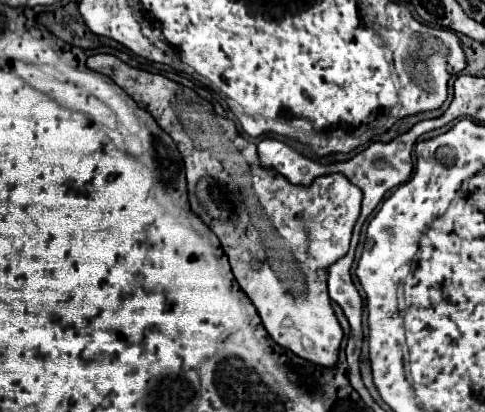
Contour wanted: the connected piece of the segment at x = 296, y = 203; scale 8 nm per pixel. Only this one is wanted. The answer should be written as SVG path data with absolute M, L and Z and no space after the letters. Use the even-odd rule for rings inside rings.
M109 53L91 55L87 67L111 77L141 109L151 113L163 129L169 123L179 123L185 129L185 133L169 135L185 161L191 207L197 215L205 217L205 211L195 197L195 183L199 177L215 177L235 193L235 207L239 211L237 223L221 223L221 229L213 229L213 233L223 241L233 275L261 315L267 333L283 347L289 337L295 355L317 365L335 367L339 361L343 329L327 295L323 277L327 269L317 269L317 257L311 253L307 253L305 259L305 247L303 253L295 251L293 257L289 257L289 249L293 241L297 241L297 229L309 237L309 243L311 233L315 235L315 231L317 235L323 235L325 241L331 241L329 245L343 245L341 241L349 241L349 223L355 225L361 211L361 189L349 183L343 173L315 177L311 185L293 185L275 169L263 167L257 145L243 139L231 119L213 113L209 101L201 99L193 89L179 83L167 83L167 79L165 83L151 85L151 77L163 75L133 69Z

